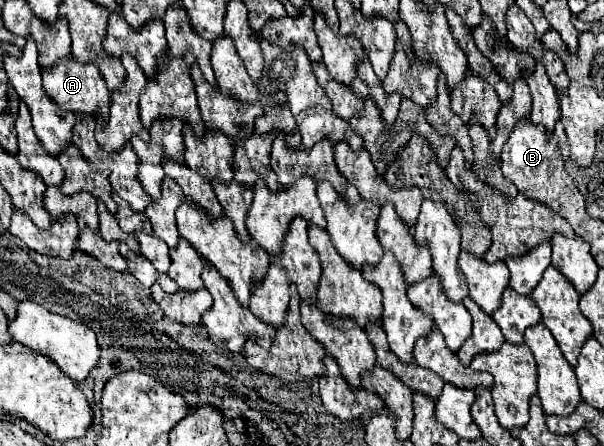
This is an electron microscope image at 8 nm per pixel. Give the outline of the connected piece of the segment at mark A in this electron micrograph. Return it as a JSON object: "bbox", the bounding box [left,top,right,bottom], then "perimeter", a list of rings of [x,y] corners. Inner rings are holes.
{"bbox":[43,55,109,117],"perimeter":[[[69,55],[67,59],[53,65],[51,69],[43,69],[43,87],[45,87],[47,95],[55,103],[59,103],[59,107],[63,107],[71,113],[91,113],[91,115],[101,113],[103,117],[107,115],[109,89],[107,89],[107,83],[103,81],[103,75],[99,73],[99,67],[93,63],[85,65],[85,63],[77,61],[73,55]]]}

